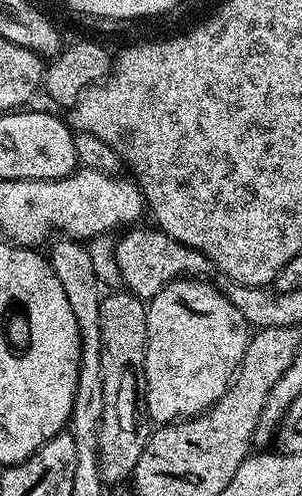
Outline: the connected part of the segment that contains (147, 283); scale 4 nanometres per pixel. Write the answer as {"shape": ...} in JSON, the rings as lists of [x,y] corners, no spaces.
{"shape":[[[156,226],[141,227],[130,227],[126,231],[129,233],[113,245],[120,283],[140,300],[152,300],[153,296],[159,294],[159,290],[163,290],[163,286],[167,286],[172,280],[208,277],[211,265],[202,252],[171,238]]]}

